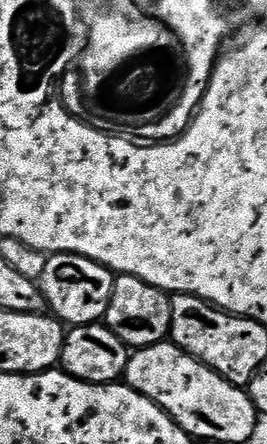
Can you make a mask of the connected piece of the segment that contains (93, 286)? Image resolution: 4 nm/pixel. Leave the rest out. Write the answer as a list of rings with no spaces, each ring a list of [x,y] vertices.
[[[54,255],[49,258],[38,286],[55,318],[65,325],[81,327],[105,318],[107,307],[111,305],[115,278],[113,272],[92,259],[81,255]]]

